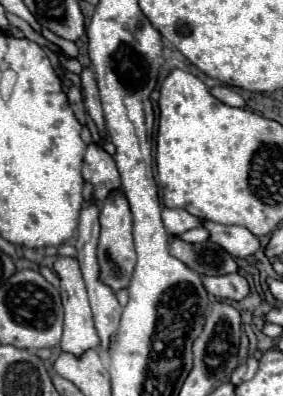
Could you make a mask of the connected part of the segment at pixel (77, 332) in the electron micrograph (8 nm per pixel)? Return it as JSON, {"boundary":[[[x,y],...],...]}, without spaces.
{"boundary":[[[59,256],[55,260],[55,264],[53,264],[53,270],[57,272],[57,276],[61,280],[61,300],[63,300],[63,308],[65,308],[65,326],[63,326],[61,348],[65,352],[71,352],[71,354],[85,352],[87,348],[97,348],[99,346],[99,336],[97,336],[95,326],[93,326],[93,316],[91,316],[91,308],[89,308],[87,288],[85,288],[85,280],[83,280],[83,274],[81,274],[77,258]]]}

